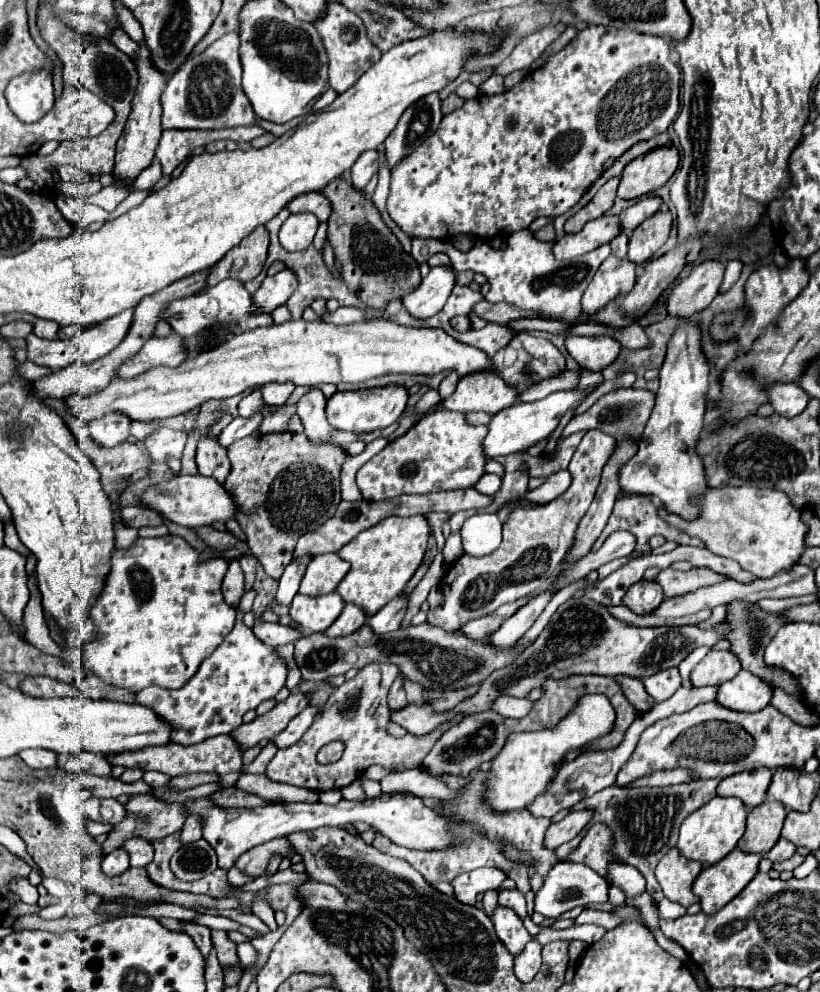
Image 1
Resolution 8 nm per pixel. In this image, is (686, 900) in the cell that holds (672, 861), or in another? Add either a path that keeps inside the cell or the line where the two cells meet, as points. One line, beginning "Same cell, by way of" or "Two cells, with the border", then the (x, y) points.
Same cell, by way of (679, 881)

